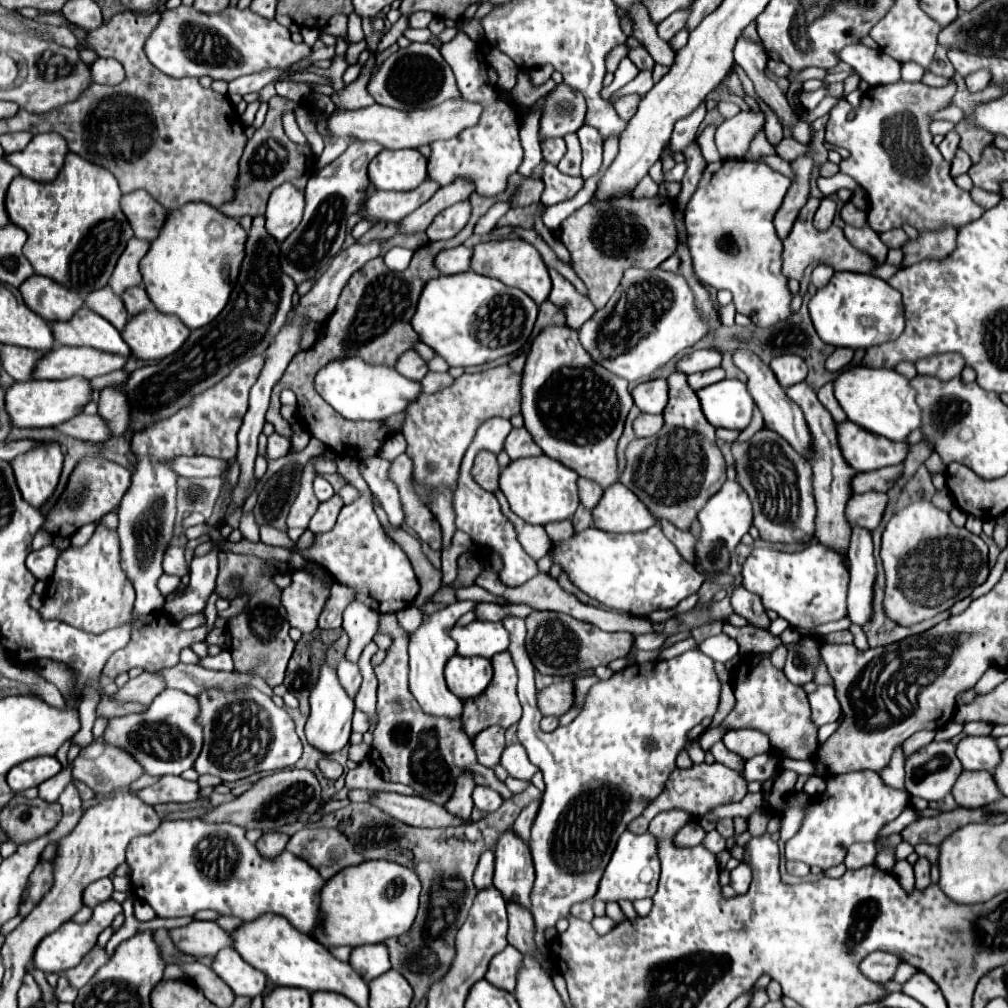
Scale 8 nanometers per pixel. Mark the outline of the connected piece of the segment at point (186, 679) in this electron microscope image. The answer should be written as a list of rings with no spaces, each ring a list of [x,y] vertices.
[[[179,663],[177,667],[171,667],[171,669],[161,669],[157,673],[165,681],[165,689],[179,689],[179,691],[189,693],[189,695],[199,695],[201,691],[205,691],[209,687],[235,689],[235,687],[241,687],[245,683],[251,683],[257,689],[261,689],[263,693],[273,695],[271,687],[259,675],[249,677],[249,675],[237,673],[237,671],[231,671],[231,673],[209,671],[209,669],[203,669],[199,665],[185,665],[185,663]]]

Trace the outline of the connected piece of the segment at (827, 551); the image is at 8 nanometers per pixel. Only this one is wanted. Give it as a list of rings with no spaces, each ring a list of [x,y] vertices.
[[[809,543],[801,551],[757,547],[743,563],[743,583],[757,593],[765,609],[773,609],[795,629],[815,629],[829,621],[847,617],[849,569],[843,555],[823,543]]]

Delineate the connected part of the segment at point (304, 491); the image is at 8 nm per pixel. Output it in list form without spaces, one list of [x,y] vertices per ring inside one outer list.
[[[309,461],[307,467],[303,469],[303,475],[301,475],[301,489],[299,489],[299,495],[293,503],[293,509],[287,517],[287,527],[299,527],[299,529],[307,529],[311,517],[315,515],[317,507],[319,507],[319,501],[317,497],[313,495],[313,479],[315,479],[315,469],[313,469],[313,463]]]

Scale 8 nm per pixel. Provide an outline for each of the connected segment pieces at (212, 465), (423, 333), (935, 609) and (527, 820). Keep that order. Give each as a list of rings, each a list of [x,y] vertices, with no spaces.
[[[195,455],[195,457],[173,457],[165,461],[177,475],[181,477],[211,477],[211,475],[221,475],[225,469],[225,461],[205,457],[205,455]]]
[[[475,271],[457,273],[457,275],[441,275],[427,283],[423,289],[417,311],[411,319],[413,329],[417,331],[419,339],[425,341],[437,355],[441,355],[451,367],[471,367],[495,361],[505,355],[517,353],[531,337],[535,319],[537,319],[537,303],[515,287],[507,287],[497,279],[479,275]]]
[[[915,501],[897,511],[883,531],[881,543],[881,559],[887,575],[887,591],[885,591],[885,613],[889,619],[899,625],[915,625],[925,619],[935,617],[941,611],[951,609],[957,601],[971,595],[975,587],[979,587],[987,575],[987,545],[981,537],[969,533],[965,527],[953,525],[947,511],[935,507],[931,501]]]
[[[539,799],[537,801],[531,801],[523,811],[521,815],[517,817],[517,821],[513,823],[513,831],[517,831],[519,837],[523,837],[525,841],[529,839],[529,831],[531,831],[531,825],[533,825],[533,819],[539,811]]]

